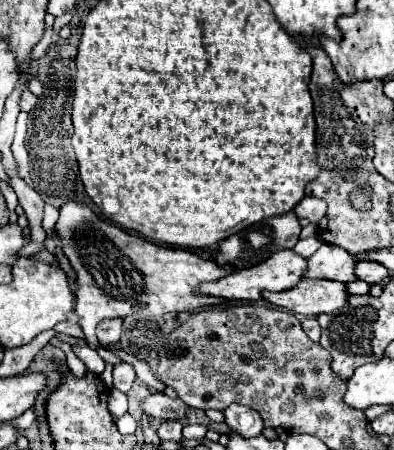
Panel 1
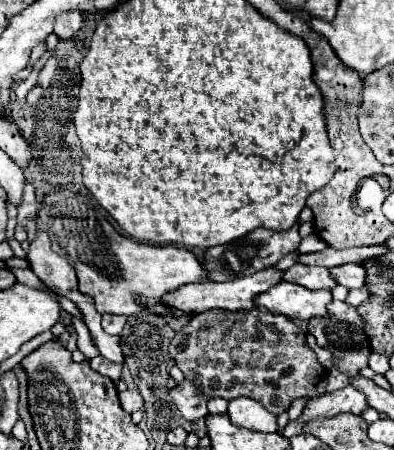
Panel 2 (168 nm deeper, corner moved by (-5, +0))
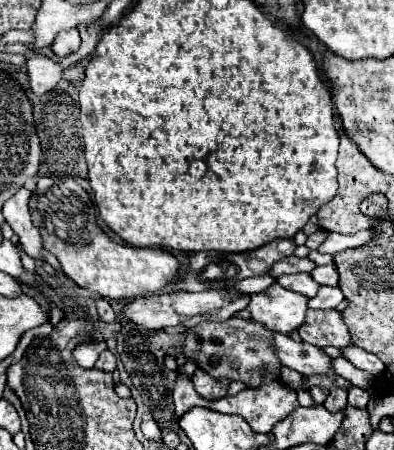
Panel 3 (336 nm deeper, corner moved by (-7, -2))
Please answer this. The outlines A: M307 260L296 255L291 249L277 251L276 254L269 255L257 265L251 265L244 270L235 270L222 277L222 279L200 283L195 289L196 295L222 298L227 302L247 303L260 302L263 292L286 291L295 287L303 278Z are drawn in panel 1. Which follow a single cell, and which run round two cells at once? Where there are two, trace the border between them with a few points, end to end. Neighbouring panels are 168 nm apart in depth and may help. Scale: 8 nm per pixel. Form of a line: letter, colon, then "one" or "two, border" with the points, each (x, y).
A: one

